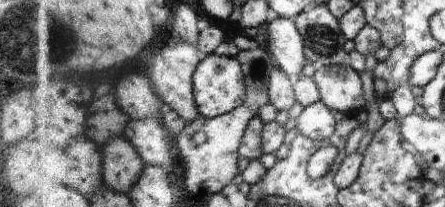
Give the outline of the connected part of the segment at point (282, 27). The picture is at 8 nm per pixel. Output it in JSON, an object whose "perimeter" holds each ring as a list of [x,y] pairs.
{"perimeter":[[[279,17],[270,24],[269,30],[270,50],[279,66],[296,80],[306,66],[307,52],[306,40],[295,19]]]}

